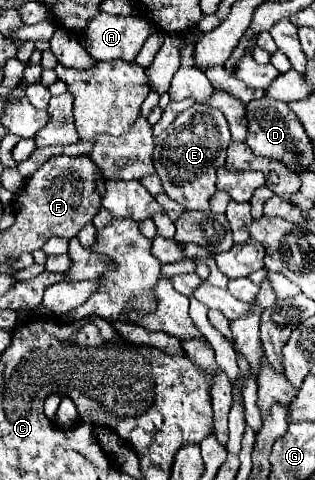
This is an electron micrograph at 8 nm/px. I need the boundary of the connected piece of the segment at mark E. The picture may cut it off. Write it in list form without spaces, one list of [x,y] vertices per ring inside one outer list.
[[[195,104],[181,112],[171,122],[171,128],[167,128],[163,136],[155,138],[153,164],[165,194],[179,202],[185,210],[207,210],[209,198],[217,192],[217,168],[225,164],[229,142],[229,126],[219,110],[205,104]]]

